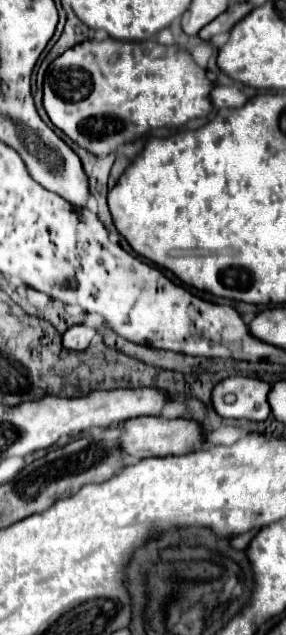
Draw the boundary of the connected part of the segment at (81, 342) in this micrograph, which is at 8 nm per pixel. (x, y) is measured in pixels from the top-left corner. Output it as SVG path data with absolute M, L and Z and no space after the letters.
M74 325L64 333L64 347L74 349L74 351L84 351L90 345L94 335L96 335L96 329L92 329L92 327Z

